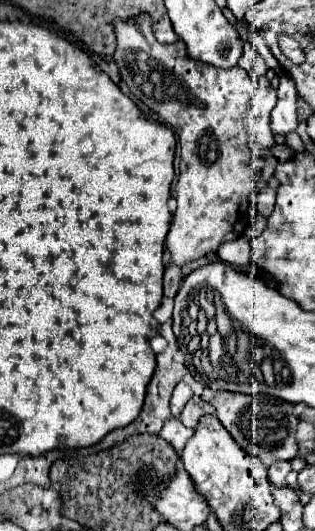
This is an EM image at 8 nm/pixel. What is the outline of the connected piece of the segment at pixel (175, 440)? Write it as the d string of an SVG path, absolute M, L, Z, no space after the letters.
M170 419L170 421L164 423L164 427L162 427L162 431L160 431L158 435L160 435L162 439L166 439L166 441L176 449L176 453L180 453L180 451L184 449L186 441L194 435L194 429L184 427L180 419Z

